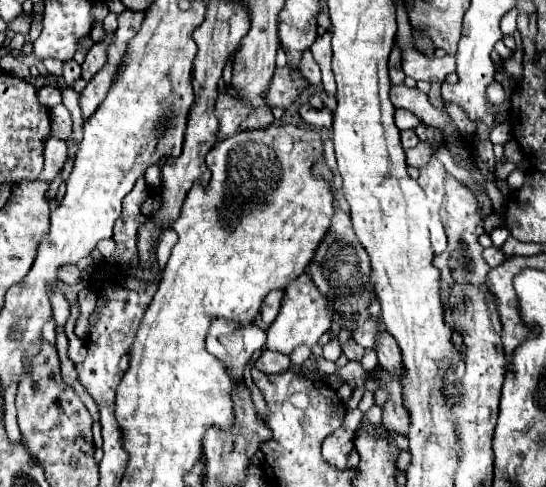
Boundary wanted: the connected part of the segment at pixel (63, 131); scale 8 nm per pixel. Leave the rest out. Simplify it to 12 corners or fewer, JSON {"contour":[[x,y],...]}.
{"contour":[[64,103],[52,109],[52,133],[68,139],[72,131],[70,111]]}

